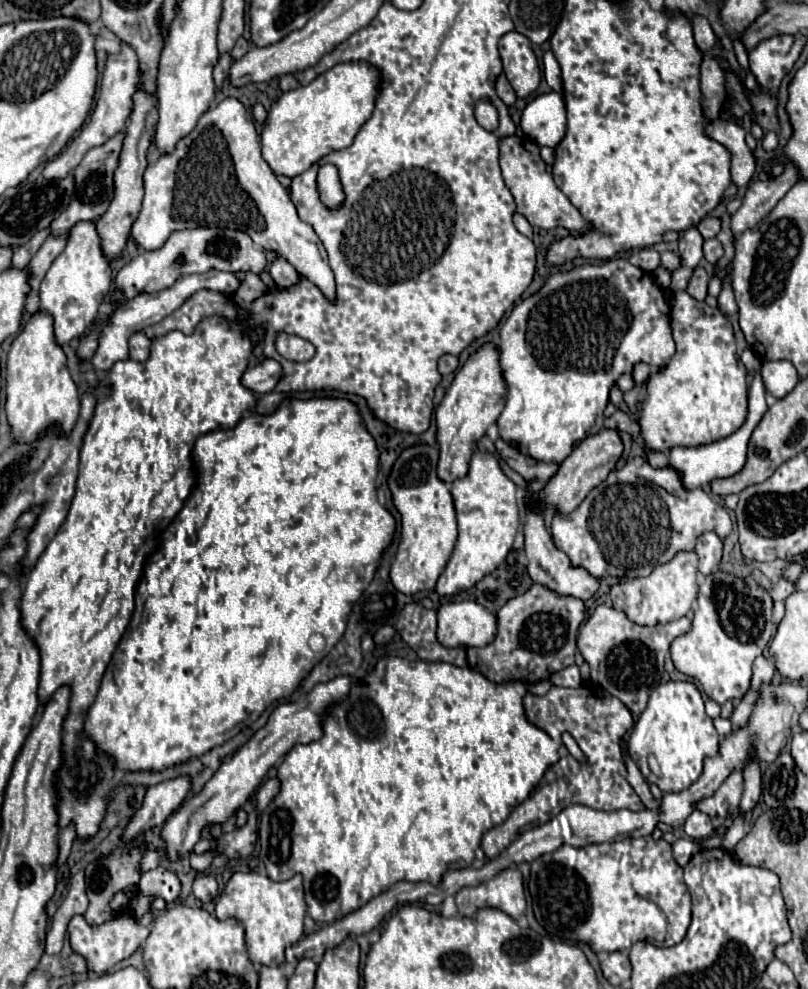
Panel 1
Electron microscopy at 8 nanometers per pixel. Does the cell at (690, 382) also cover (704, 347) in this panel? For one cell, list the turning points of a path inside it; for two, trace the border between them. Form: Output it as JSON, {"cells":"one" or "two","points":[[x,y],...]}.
{"cells":"one","points":[[695,352]]}

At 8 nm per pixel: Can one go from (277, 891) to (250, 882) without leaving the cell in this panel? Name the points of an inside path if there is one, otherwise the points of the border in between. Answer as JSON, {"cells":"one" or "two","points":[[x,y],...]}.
{"cells":"one","points":[[264,887]]}

